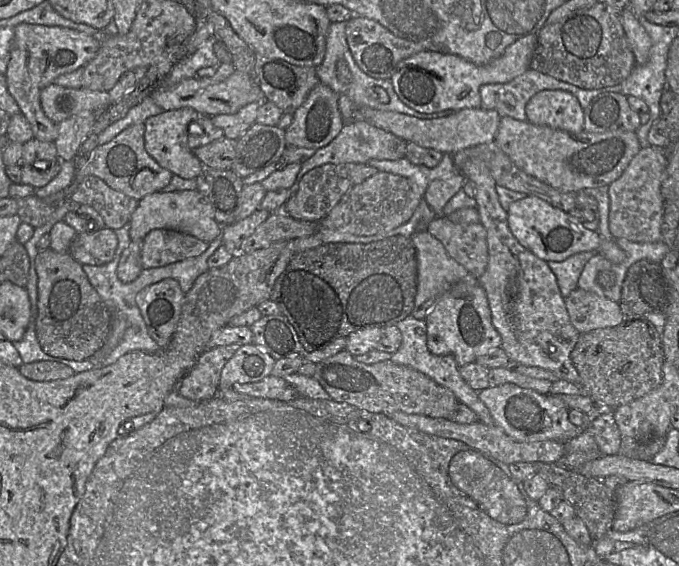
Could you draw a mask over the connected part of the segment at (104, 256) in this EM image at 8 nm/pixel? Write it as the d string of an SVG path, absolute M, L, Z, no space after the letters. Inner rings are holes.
M102 228L91 234L77 234L70 245L69 253L81 265L100 266L114 258L117 245L115 231Z

